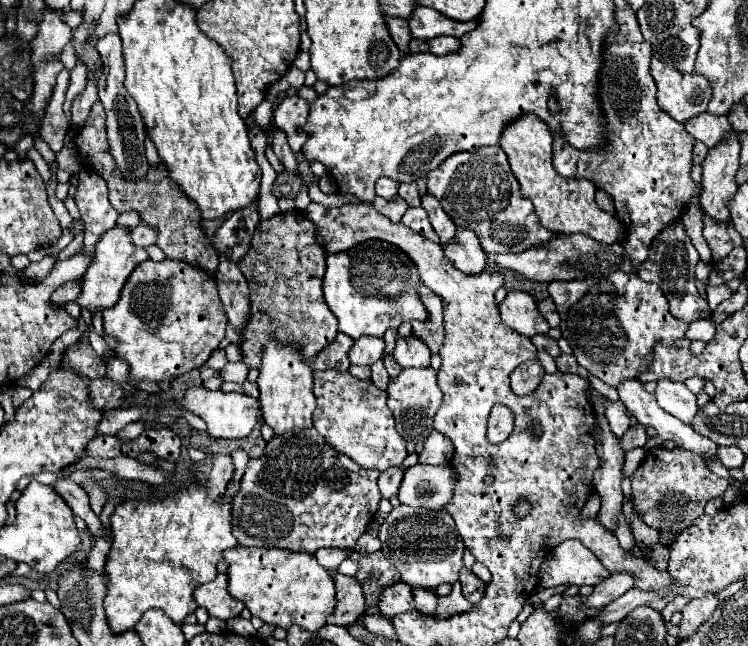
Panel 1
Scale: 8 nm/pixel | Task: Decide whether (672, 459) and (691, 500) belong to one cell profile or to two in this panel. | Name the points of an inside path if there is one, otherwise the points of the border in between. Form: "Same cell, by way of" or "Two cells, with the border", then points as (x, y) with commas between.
Same cell, by way of (689, 464)

